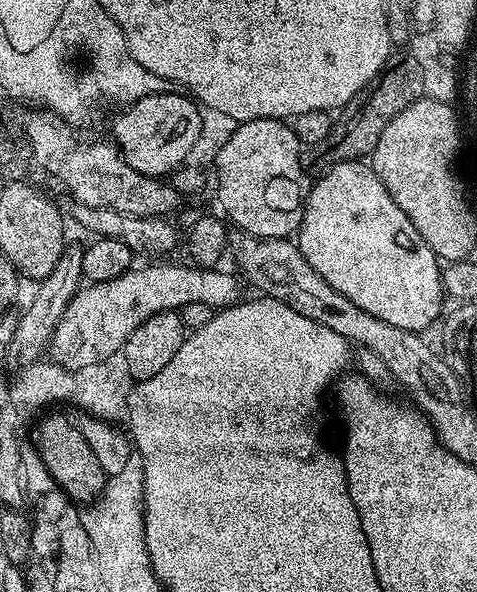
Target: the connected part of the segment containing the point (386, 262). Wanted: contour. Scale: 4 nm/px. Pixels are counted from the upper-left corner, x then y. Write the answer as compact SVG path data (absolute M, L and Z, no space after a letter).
M362 160L340 162L325 169L319 176L322 177L315 184L313 181L312 187L306 193L306 206L302 209L302 225L296 233L298 249L300 254L304 254L308 266L312 266L312 270L316 270L316 274L320 274L320 278L324 278L324 282L328 282L328 286L340 290L340 294L344 294L344 298L348 298L348 302L356 302L356 306L360 306L360 310L368 310L368 314L372 314L372 318L380 318L380 322L400 326L400 330L408 330L419 334L425 333L425 328L438 315L440 315L439 317L443 315L442 268L438 255L430 249L428 242L424 242L424 238L420 238L420 230L416 230L416 226L412 226L412 218L408 218L408 214L404 214L404 210L400 210L400 206L396 206L396 202L392 202L392 194L388 194L388 190L384 190L384 182L380 182L380 178L369 163Z

